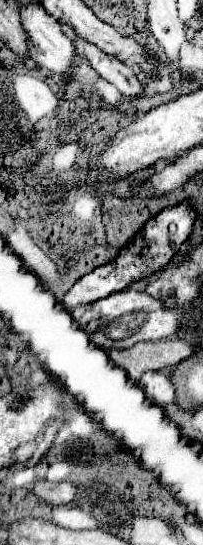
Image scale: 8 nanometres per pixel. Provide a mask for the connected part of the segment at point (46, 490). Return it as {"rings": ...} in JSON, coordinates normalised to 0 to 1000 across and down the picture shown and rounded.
{"rings":[[[217,883],[217,886],[177,886],[167,905],[256,927],[335,927],[374,916],[384,897],[355,886],[236,886],[236,883]]]}

